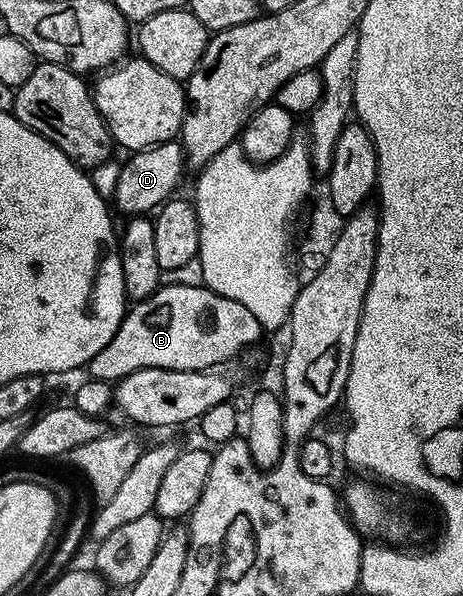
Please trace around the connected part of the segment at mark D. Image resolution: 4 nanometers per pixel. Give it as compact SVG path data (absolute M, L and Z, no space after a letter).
M180 140L164 141L158 145L149 145L145 149L130 152L125 166L117 173L117 182L113 185L113 201L117 209L125 213L126 218L140 217L152 214L161 208L181 185L181 180L187 174L185 150L181 148Z

